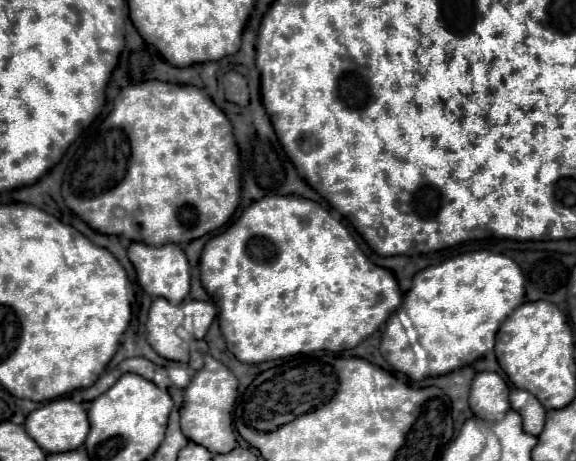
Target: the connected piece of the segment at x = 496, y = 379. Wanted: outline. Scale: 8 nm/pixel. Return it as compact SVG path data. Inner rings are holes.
M479 372L471 382L469 406L485 422L499 420L509 406L509 386L497 372Z

